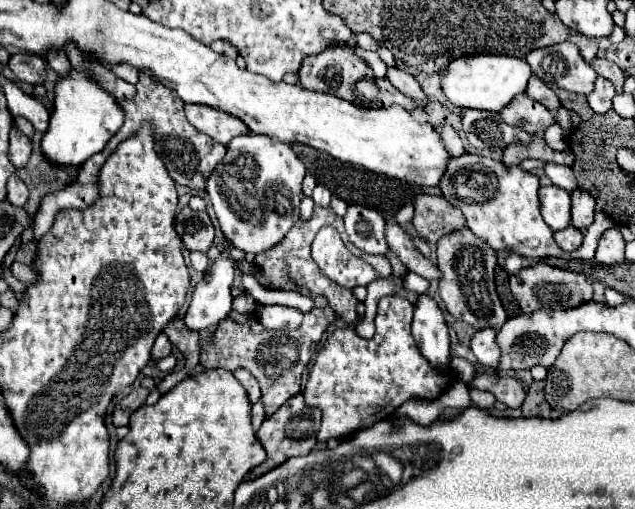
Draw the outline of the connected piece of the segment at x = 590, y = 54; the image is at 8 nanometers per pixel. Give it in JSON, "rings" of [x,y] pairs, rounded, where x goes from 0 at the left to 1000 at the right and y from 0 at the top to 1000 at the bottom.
{"rings":[[[906,65],[906,88],[912,92],[918,120],[931,124],[937,116],[937,108],[940,108],[940,81],[937,77],[928,77],[928,73],[915,69],[915,65]]]}

